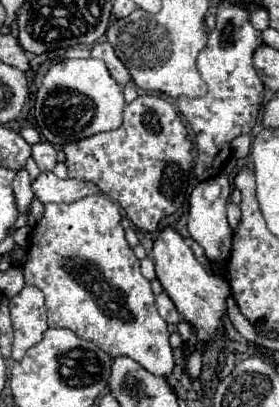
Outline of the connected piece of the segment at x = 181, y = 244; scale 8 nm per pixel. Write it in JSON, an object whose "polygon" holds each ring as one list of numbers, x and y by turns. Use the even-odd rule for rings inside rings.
{"polygon":[[166,226,164,230,160,230,152,246,152,258,156,266,156,276,162,288,166,290,166,294,176,304,178,312,184,316,186,322,196,326,200,340,204,342,210,340,214,332,222,328,222,316,226,312,226,298,230,294,228,284,222,278,208,274,204,270,204,266,194,258,192,250,186,246,182,236,172,226]]}

